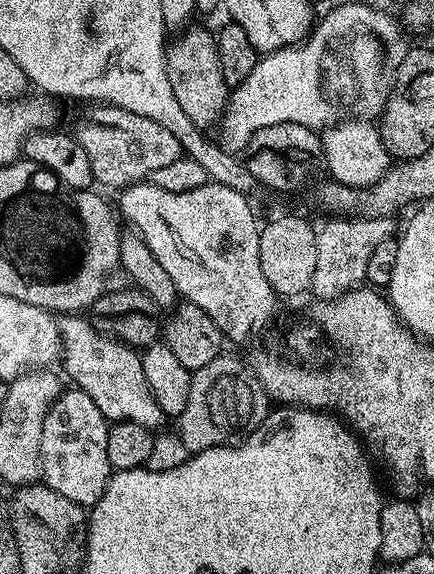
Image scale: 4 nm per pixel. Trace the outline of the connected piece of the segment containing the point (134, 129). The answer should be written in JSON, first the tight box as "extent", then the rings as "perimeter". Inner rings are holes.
{"extent":[76,106,184,187],"perimeter":[[[117,106],[95,110],[98,111],[91,116],[90,122],[76,130],[76,137],[84,152],[88,152],[94,180],[99,187],[133,186],[136,182],[147,181],[156,168],[164,168],[164,164],[172,164],[172,160],[183,157],[184,151],[178,138],[168,132],[164,124],[156,124],[156,120],[148,120],[148,116],[136,116]]]}

